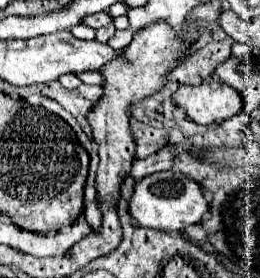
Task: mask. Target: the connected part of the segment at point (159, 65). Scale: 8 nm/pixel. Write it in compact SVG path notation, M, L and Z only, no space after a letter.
M155 23L147 29L141 29L133 35L133 41L129 43L129 47L123 51L123 55L111 63L107 63L107 67L101 71L103 77L105 77L105 93L101 97L101 101L93 107L93 111L89 113L89 123L93 127L93 139L95 143L99 145L99 157L101 157L101 163L99 163L99 169L97 169L97 181L95 181L95 191L97 191L97 203L103 205L103 203L109 203L113 209L117 209L117 201L121 197L121 183L123 179L129 175L131 171L131 165L133 165L133 153L135 153L135 141L131 137L131 131L129 131L129 113L127 113L127 107L129 103L135 103L135 101L141 101L143 97L147 95L153 95L155 91L159 91L165 83L165 77L167 73L177 67L181 61L181 53L183 53L183 31L181 29L171 29L167 23Z

